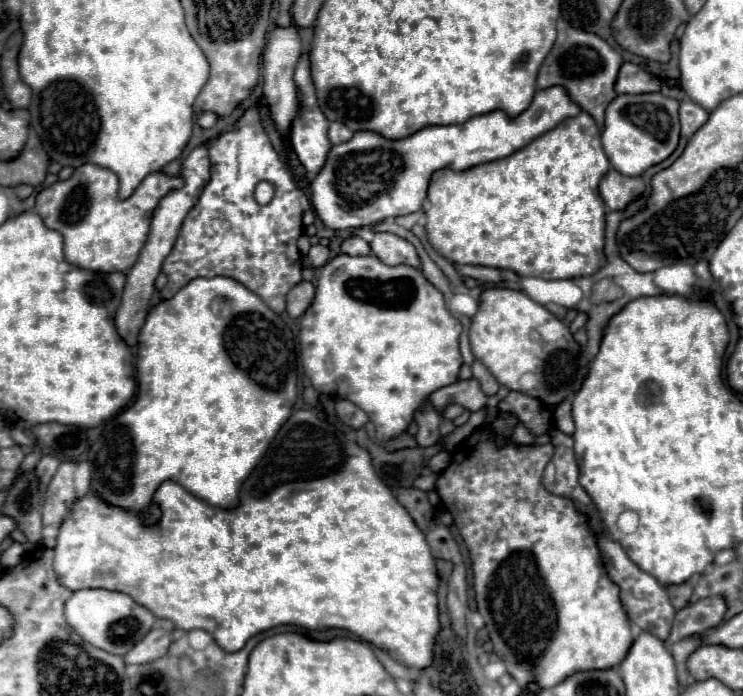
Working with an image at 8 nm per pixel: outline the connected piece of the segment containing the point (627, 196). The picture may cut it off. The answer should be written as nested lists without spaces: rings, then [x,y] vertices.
[[[610,170],[600,182],[600,194],[610,210],[624,210],[632,200],[638,200],[644,192],[642,178],[630,178],[616,170]]]

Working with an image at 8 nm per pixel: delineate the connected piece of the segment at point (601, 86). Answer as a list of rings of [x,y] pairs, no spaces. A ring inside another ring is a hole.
[[[560,20],[558,38],[538,72],[536,88],[544,90],[552,86],[562,86],[566,94],[572,98],[572,102],[576,102],[582,110],[592,114],[600,130],[604,130],[604,112],[608,104],[618,96],[614,90],[614,84],[616,84],[616,76],[622,62],[624,62],[622,54],[616,52],[606,40]]]

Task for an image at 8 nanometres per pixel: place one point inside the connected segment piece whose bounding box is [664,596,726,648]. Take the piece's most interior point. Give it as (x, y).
(708, 612)

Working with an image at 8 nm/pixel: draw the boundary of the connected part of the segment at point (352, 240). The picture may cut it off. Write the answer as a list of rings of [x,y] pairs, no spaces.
[[[350,236],[342,242],[342,252],[350,254],[350,256],[368,256],[372,250],[366,240],[362,240],[358,236]]]

